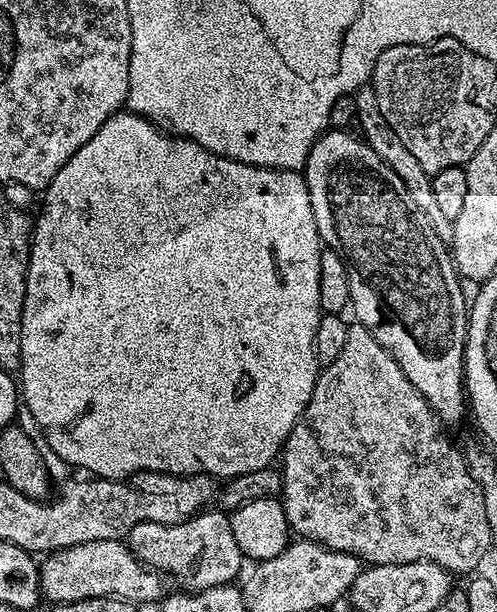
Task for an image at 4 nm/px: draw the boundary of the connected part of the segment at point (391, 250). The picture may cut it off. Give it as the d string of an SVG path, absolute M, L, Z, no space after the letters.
M328 130L316 140L313 150L309 150L309 158L305 165L305 179L309 190L309 202L313 202L313 218L317 222L319 239L326 247L339 253L347 264L349 290L351 291L349 308L352 313L355 311L354 319L358 323L364 324L369 330L369 334L373 334L373 338L377 338L377 342L381 342L381 346L385 346L385 350L389 350L389 354L393 354L397 366L401 366L401 370L405 370L405 378L409 378L409 382L413 382L413 386L417 386L417 390L423 395L425 402L429 402L429 406L440 421L444 425L450 426L462 418L463 412L465 416L465 357L467 354L469 300L468 297L467 300L463 297L462 286L464 287L464 285L461 283L459 273L455 270L455 262L448 245L443 244L441 238L437 238L435 227L431 225L429 218L425 218L425 214L421 214L417 202L413 202L409 190L405 190L405 182L401 182L401 178L397 178L397 174L393 174L393 170L389 170L389 166L385 162L381 162L381 158L377 158L377 154L373 154L373 150L367 145L366 140L358 135L350 136L351 134L347 130Z

